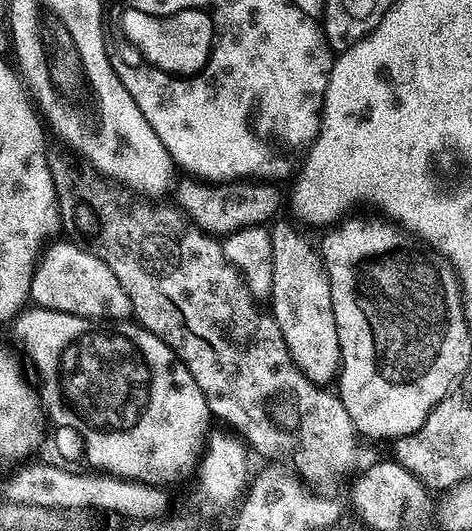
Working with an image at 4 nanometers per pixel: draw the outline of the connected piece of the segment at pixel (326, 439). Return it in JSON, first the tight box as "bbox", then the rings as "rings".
{"bbox":[48,154,360,489],"rings":[[[51,154],[48,159],[52,185],[56,191],[58,212],[62,218],[61,230],[67,231],[70,234],[67,236],[73,237],[87,251],[92,251],[96,257],[100,257],[100,261],[104,261],[104,265],[108,265],[108,269],[112,269],[112,273],[116,273],[116,281],[120,281],[120,285],[124,285],[124,293],[128,293],[133,318],[144,329],[148,329],[153,335],[160,337],[160,341],[164,341],[164,345],[168,345],[174,350],[174,355],[185,365],[188,373],[192,373],[192,381],[196,381],[196,385],[200,385],[200,393],[204,393],[204,397],[208,401],[211,416],[215,420],[223,419],[227,423],[223,424],[231,432],[237,433],[253,454],[255,452],[258,456],[274,463],[283,463],[286,467],[293,466],[302,480],[320,489],[332,489],[338,486],[354,469],[356,471],[359,466],[358,442],[360,441],[352,417],[348,417],[348,409],[344,409],[342,400],[333,390],[313,383],[298,368],[296,361],[292,359],[292,353],[288,351],[284,333],[280,333],[280,325],[276,325],[274,316],[269,310],[261,311],[258,308],[259,300],[248,289],[242,274],[230,264],[228,257],[224,257],[221,242],[208,232],[201,231],[173,202],[162,203],[166,201],[155,201],[153,198],[139,195],[132,188],[102,175],[95,167],[83,162],[81,158],[70,155]]]}

